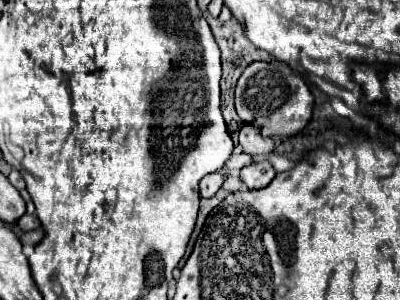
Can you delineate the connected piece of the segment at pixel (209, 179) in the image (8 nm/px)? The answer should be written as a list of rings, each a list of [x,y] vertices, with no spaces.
[[[209,173],[199,183],[199,195],[205,197],[205,199],[213,197],[221,189],[221,183],[223,183],[223,175],[221,173]]]

